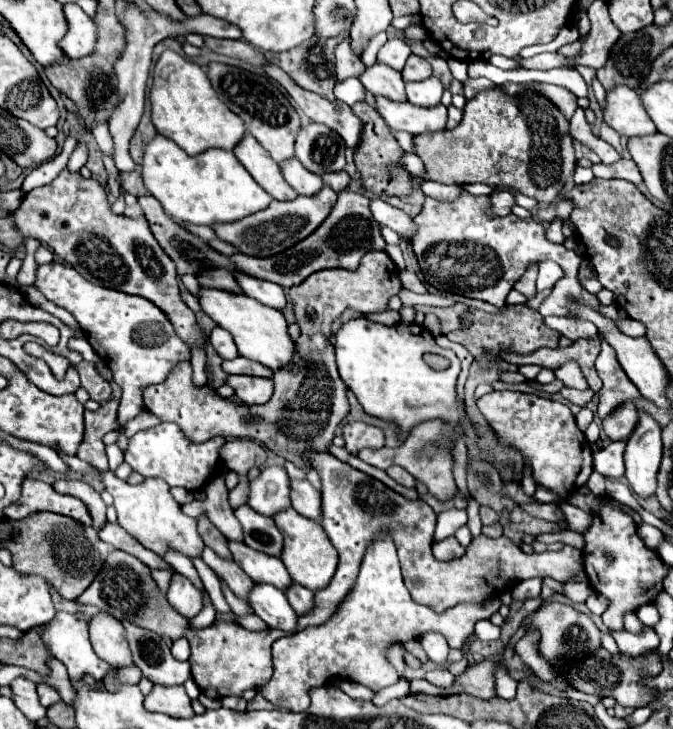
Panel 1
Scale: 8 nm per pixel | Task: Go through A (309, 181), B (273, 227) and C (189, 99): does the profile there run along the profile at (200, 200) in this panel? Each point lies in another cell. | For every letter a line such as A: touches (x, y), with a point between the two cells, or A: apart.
A: apart
B: touches (243, 217)
C: touches (186, 151)

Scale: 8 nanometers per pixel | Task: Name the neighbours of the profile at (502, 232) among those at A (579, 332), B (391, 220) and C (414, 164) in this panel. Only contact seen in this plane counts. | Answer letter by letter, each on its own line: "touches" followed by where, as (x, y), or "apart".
A: touches (557, 316)
B: touches (415, 229)
C: apart

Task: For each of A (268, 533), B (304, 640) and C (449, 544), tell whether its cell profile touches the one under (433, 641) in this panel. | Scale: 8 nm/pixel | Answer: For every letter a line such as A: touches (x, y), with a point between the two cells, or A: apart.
A: apart
B: touches (438, 632)
C: apart

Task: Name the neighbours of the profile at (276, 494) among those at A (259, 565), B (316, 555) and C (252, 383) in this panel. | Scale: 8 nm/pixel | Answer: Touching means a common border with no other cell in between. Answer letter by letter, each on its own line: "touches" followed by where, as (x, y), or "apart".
A: apart
B: touches (281, 510)
C: apart

